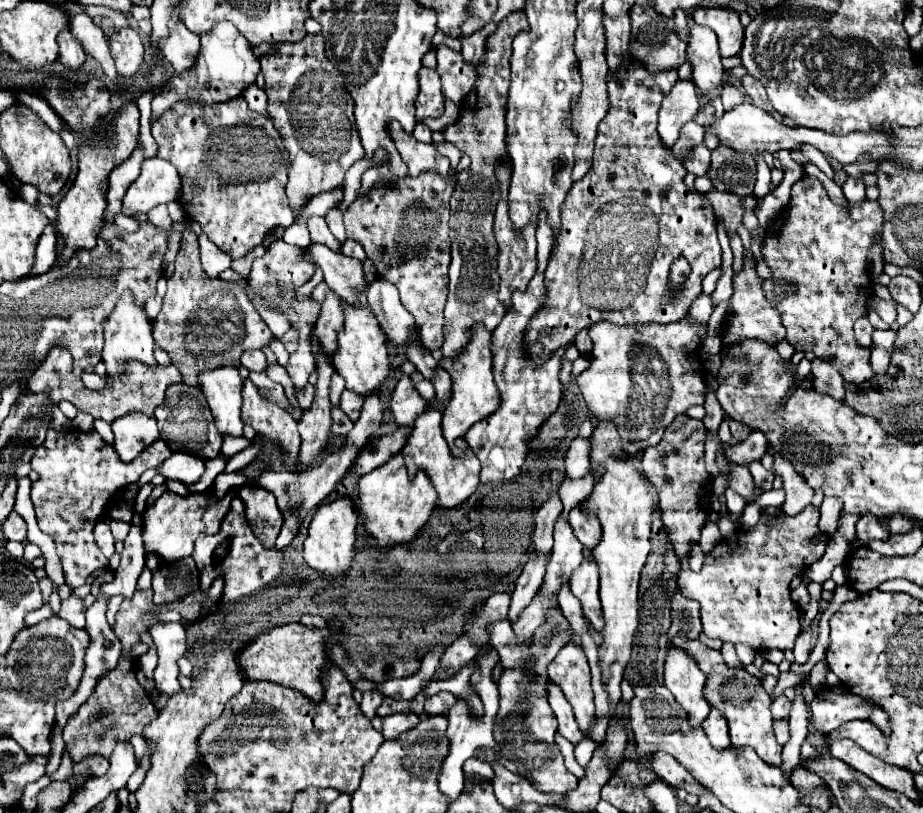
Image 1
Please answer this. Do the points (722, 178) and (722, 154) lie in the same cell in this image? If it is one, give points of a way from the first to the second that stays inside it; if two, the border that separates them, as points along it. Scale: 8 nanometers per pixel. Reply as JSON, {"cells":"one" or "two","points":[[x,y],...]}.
{"cells":"one","points":[[727,175]]}

